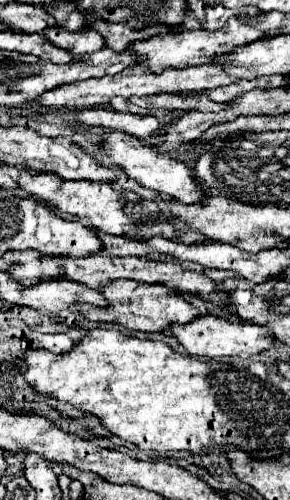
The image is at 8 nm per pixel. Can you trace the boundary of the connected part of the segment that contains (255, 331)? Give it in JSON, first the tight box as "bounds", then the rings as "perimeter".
{"bounds":[172,317,274,359],"perimeter":[[[198,317],[186,325],[172,325],[172,335],[178,339],[178,343],[190,353],[198,357],[242,357],[248,359],[252,355],[258,355],[262,351],[268,351],[274,345],[274,331],[264,325],[254,325],[254,323],[244,323],[244,321],[226,321],[220,317]]]}

